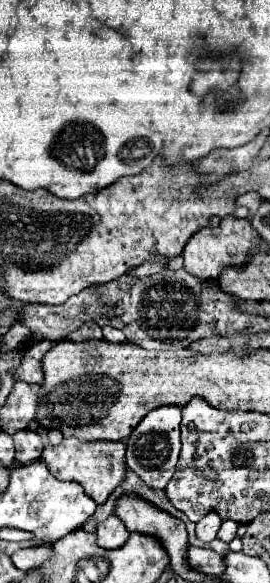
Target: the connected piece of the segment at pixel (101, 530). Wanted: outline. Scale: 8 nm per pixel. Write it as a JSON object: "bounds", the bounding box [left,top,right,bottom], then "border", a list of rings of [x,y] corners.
{"bounds":[97,515,129,549],"border":[[[115,515],[99,523],[97,527],[97,545],[103,549],[117,549],[127,541],[127,537],[129,537],[129,531],[125,529],[123,521],[119,521],[119,517]]]}

